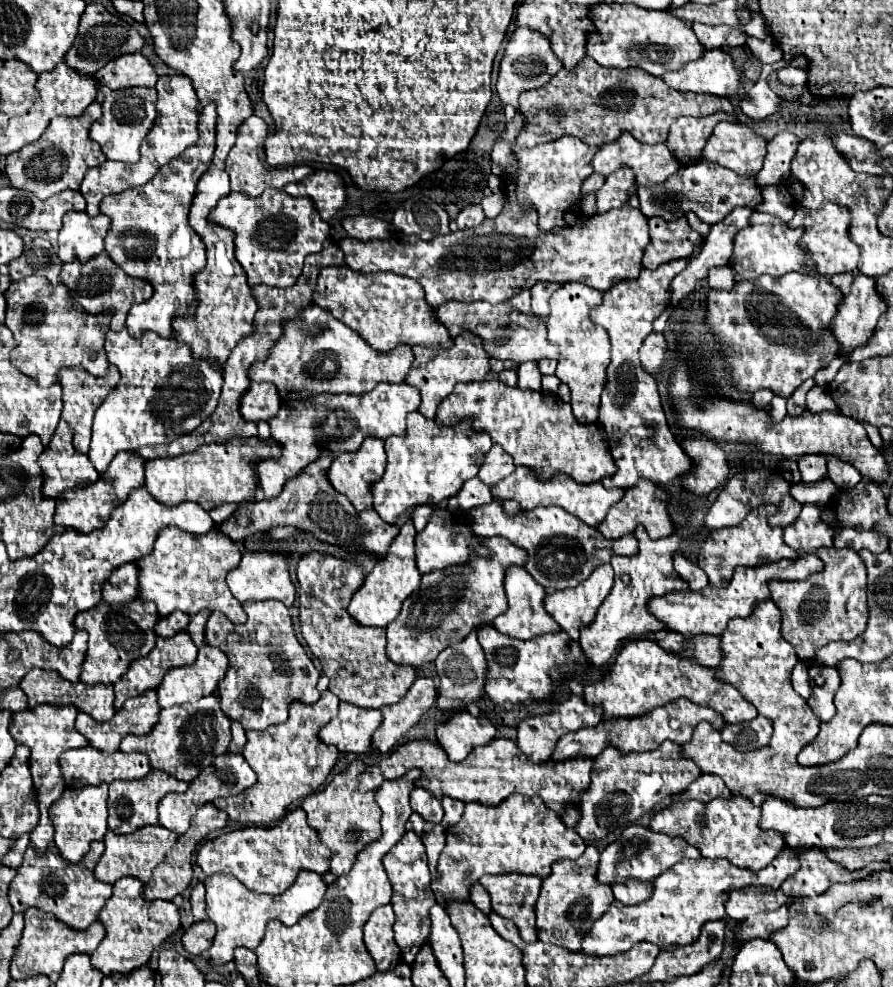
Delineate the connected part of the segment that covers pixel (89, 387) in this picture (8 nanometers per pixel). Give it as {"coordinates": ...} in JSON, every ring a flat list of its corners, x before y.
{"coordinates":[[109,364,109,370,106,376,103,377,91,376,83,368,63,368,63,370,59,370,59,384,63,388,63,412,61,412,61,418,71,426,71,430,73,430,73,446,79,452,89,450,93,414,95,414,97,406,103,404,103,398,107,398,107,394,111,390,115,390,119,379,120,373,117,367,112,364]]}

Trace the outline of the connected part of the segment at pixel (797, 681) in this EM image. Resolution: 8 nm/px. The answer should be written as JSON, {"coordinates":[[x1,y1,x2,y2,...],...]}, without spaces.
{"coordinates":[[799,662,795,668,793,668,793,688,799,696,803,698,809,698,811,694,811,684,809,684,809,668,803,666,803,662]]}

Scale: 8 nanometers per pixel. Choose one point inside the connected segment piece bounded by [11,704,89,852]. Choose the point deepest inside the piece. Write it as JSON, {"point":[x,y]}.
{"point":[49,731]}

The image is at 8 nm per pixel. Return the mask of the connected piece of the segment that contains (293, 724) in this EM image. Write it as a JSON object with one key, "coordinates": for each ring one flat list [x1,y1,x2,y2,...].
{"coordinates":[[325,690,321,698,311,706,305,706,303,702,293,702,289,706,287,722,269,726,267,730,249,730,243,756,255,770,259,780,255,782,255,786,243,790,241,794,231,798,217,798,213,804,225,810,231,820,241,824,267,826,281,820,291,804,319,790,319,786,327,780,327,776,335,766,339,750,335,750,335,746,331,744,321,742,317,734,321,726,333,718,331,710,335,712,337,708,339,698,335,698,335,694]]}

